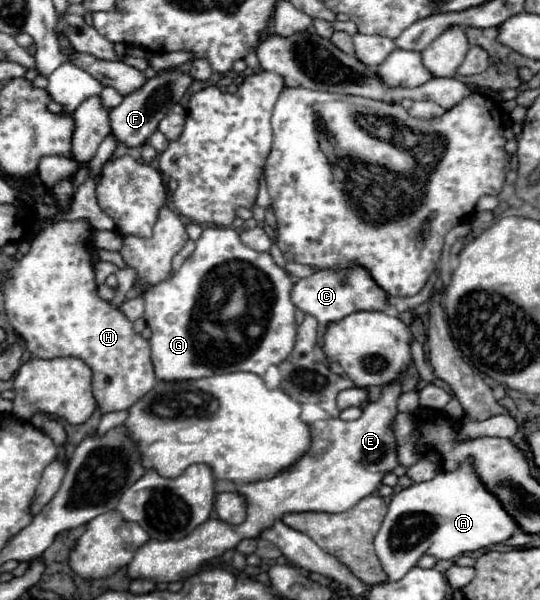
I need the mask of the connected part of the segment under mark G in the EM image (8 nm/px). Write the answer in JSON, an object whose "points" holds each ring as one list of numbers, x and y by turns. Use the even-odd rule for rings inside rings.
{"points":[[206,227,196,241,196,249,184,261,184,265,172,273,166,281,146,289,146,313,144,319,152,327,152,363,156,369,156,379,160,381,186,381,186,379,202,379,210,377,216,371,248,371,262,375,270,365,278,365,290,355,296,339,296,321,294,313,296,307,290,301,292,291,292,277,288,271,278,267,270,253,258,253,246,247,240,241,240,233,232,227],[228,297,244,297,248,311,240,319,240,333,242,341,234,343,228,339,226,325,222,321,222,309,228,303]]}

